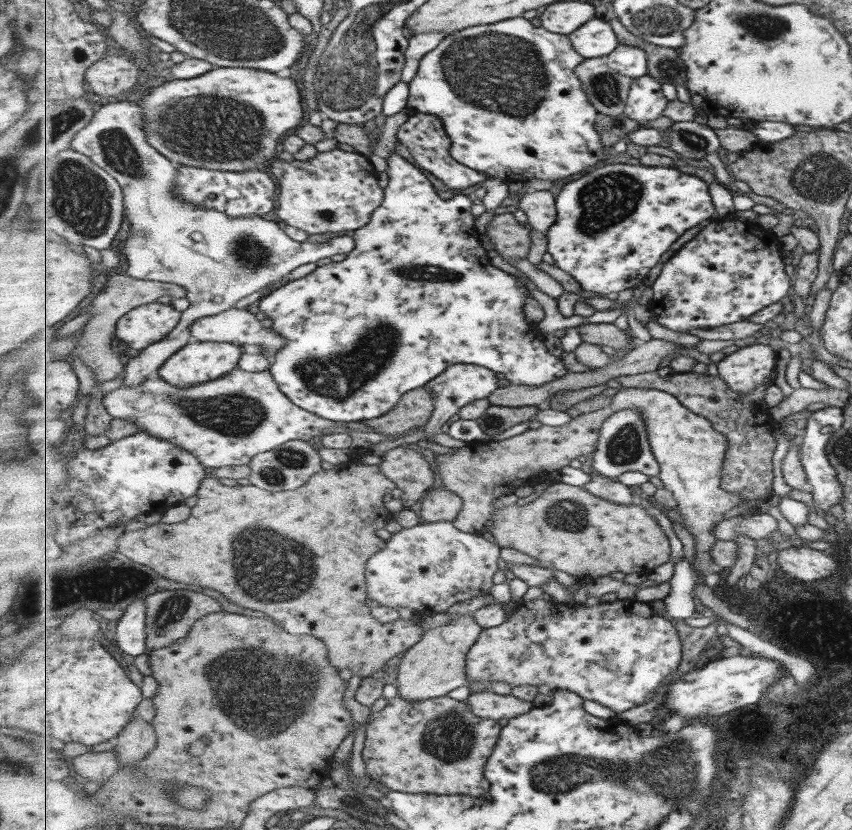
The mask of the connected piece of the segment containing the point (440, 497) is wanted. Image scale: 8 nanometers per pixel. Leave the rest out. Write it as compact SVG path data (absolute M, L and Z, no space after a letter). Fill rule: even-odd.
M433 488L423 498L419 516L424 522L454 522L463 507L464 501L455 492L449 492L446 488Z

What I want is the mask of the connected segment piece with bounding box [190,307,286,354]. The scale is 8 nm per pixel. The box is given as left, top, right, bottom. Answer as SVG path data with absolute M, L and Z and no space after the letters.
M235 307L217 314L215 316L198 318L193 322L191 329L192 336L201 342L232 342L237 346L250 344L257 350L265 349L275 354L278 350L286 347L286 338L275 332L273 326L264 328L261 326L261 320L249 312L249 310L237 309Z

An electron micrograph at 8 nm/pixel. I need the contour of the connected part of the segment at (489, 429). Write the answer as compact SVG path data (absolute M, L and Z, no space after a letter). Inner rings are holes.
M491 405L478 423L487 434L498 435L517 424L533 419L541 406L507 407Z

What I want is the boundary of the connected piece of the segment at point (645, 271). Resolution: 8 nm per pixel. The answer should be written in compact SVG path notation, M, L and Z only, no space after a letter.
M611 164L611 166L597 168L597 170L591 171L589 176L583 176L583 178L578 178L574 181L569 181L569 184L565 184L558 193L556 205L558 206L558 221L555 222L555 225L551 226L551 229L545 234L548 239L548 253L552 255L555 264L559 268L562 268L579 281L582 293L596 292L596 294L603 295L611 294L611 292L623 292L623 290L627 290L627 288L637 288L637 286L643 283L643 280L649 276L649 272L657 266L657 262L661 260L661 256L663 256L687 230L695 228L695 226L701 224L701 222L705 222L705 220L709 221L716 215L716 206L714 205L714 199L710 191L710 183L699 176L687 174L669 166L655 167L632 164Z

